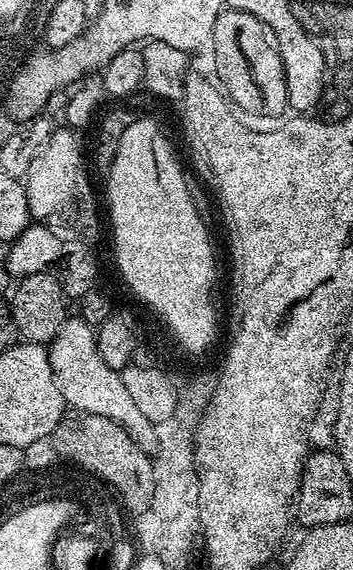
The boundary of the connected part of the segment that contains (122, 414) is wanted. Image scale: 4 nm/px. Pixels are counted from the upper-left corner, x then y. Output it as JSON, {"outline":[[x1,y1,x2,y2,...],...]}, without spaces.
{"outline":[[69,316,47,350,52,380,60,388,65,406,78,413,97,413,106,419,114,419,114,423,121,425,134,442,142,441,147,436,151,421,142,412,137,412,130,391,126,391,126,383,122,383,120,370,106,367,102,355,98,355,96,329,93,326,81,321,79,316]]}

